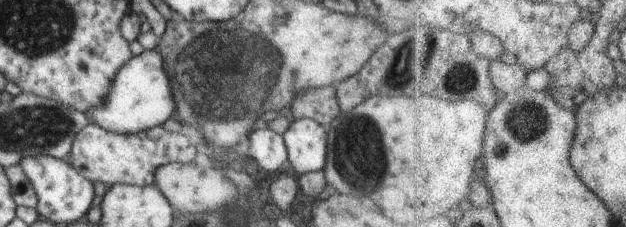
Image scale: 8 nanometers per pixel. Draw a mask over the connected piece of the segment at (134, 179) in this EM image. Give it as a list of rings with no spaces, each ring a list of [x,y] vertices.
[[[89,122],[86,128],[76,134],[68,164],[72,164],[92,184],[102,182],[107,188],[114,184],[148,186],[154,183],[154,174],[160,166],[192,163],[196,153],[196,146],[183,133],[168,131],[162,126],[136,134],[114,134]]]

